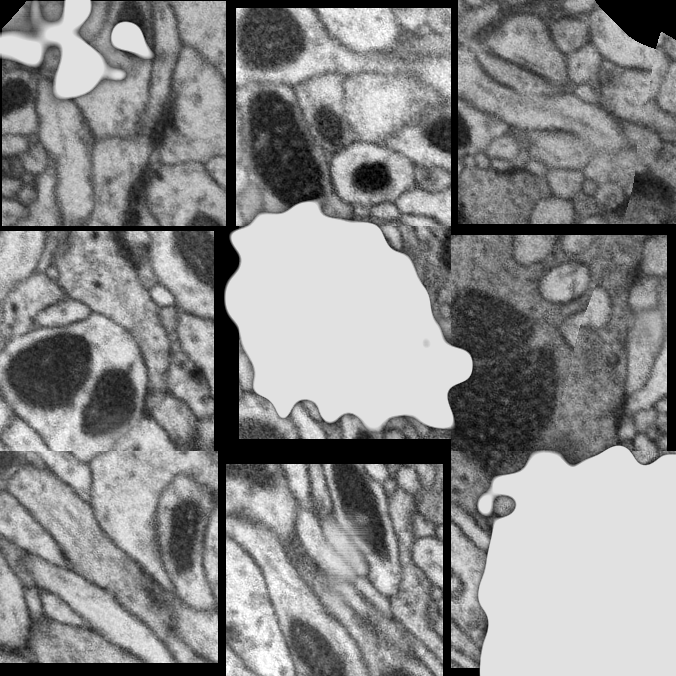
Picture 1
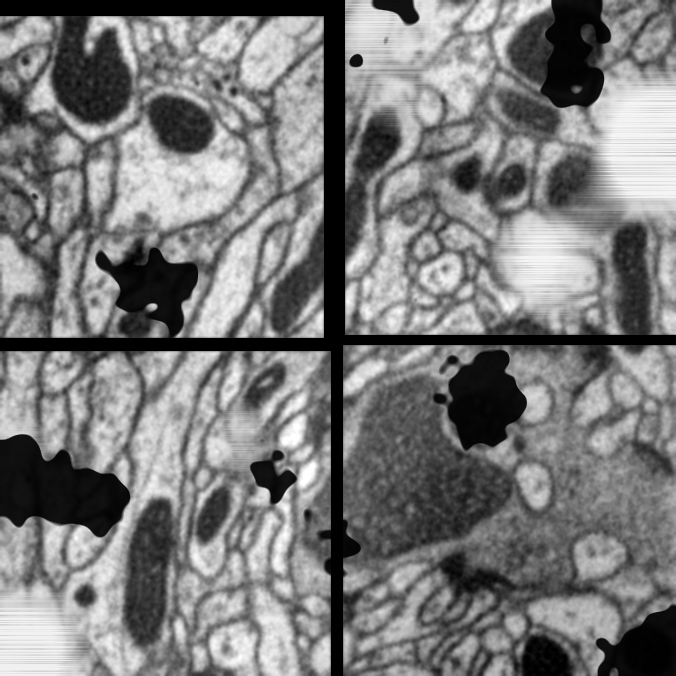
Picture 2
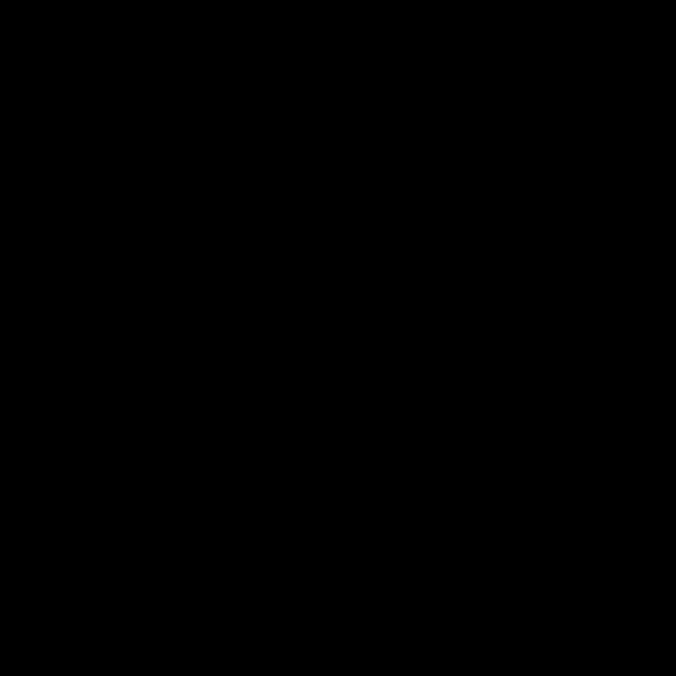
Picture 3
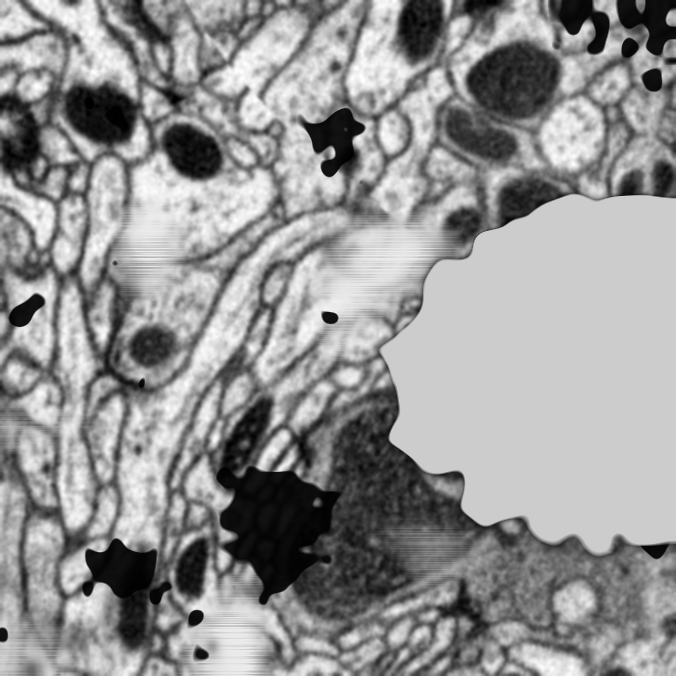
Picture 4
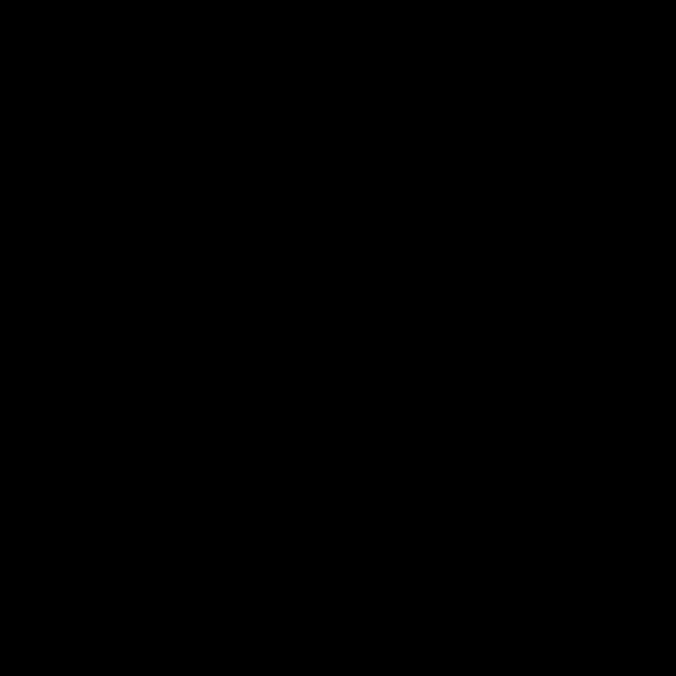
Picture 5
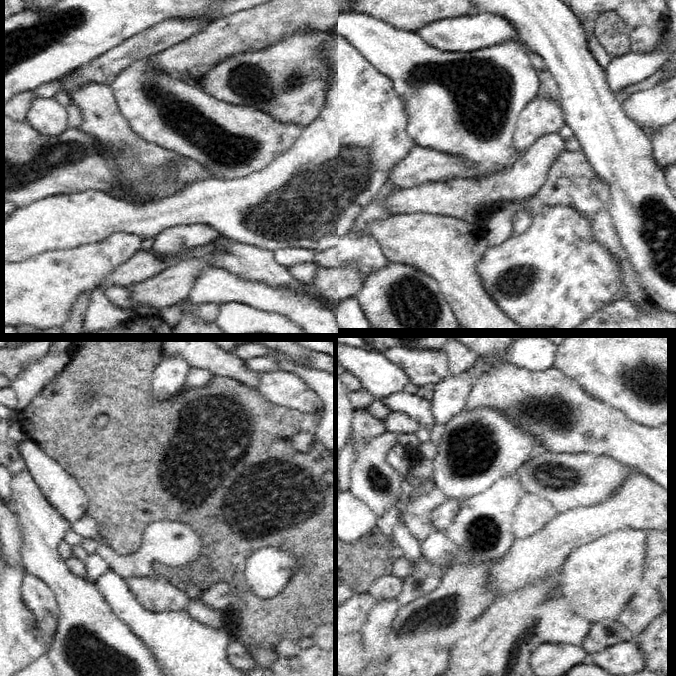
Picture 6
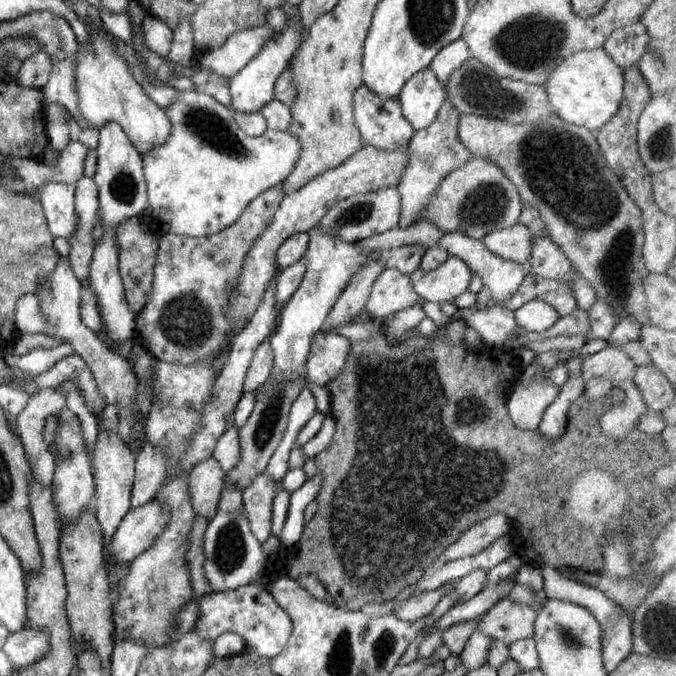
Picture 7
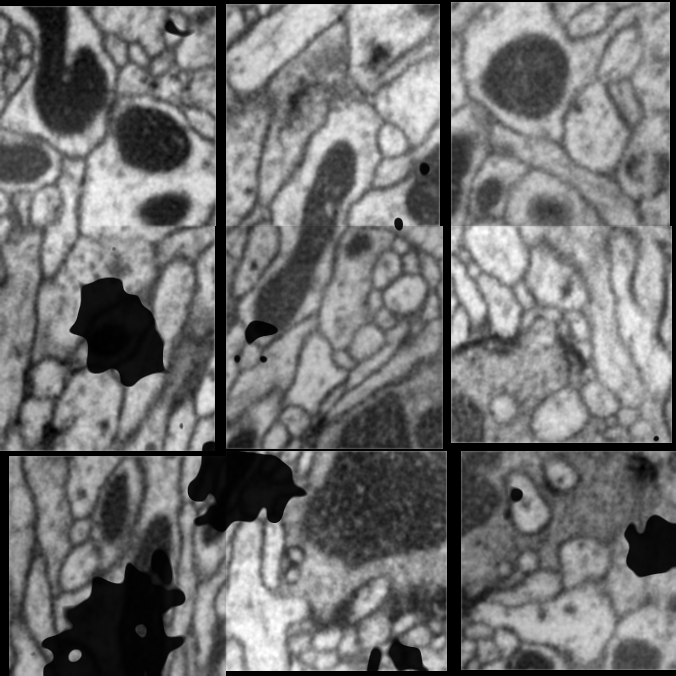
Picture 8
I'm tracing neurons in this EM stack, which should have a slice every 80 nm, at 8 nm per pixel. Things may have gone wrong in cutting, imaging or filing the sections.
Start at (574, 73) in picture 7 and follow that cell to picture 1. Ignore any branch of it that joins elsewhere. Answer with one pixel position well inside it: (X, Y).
(357, 14)

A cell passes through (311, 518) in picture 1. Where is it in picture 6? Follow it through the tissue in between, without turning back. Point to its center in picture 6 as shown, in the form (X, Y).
(167, 243)

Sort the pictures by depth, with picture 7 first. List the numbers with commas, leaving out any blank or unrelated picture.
7, 4, 2, 8, 1, 6

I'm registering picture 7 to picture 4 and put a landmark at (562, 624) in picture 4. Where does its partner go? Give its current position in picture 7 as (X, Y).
(607, 561)

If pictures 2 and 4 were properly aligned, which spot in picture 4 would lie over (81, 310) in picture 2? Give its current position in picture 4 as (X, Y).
(82, 333)

